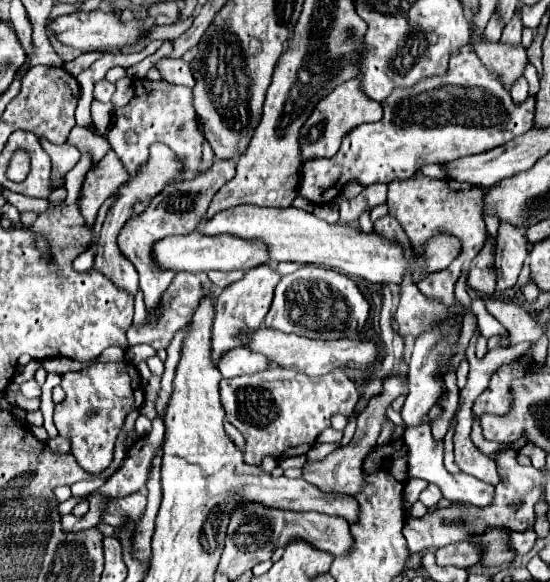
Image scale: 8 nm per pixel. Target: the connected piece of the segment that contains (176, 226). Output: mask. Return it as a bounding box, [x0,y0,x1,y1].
[117,160,235,314]

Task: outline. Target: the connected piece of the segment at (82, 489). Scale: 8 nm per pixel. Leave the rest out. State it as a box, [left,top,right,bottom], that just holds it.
[71,477,108,497]

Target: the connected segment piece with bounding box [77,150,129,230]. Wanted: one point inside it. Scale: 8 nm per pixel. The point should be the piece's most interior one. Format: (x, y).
(104, 179)

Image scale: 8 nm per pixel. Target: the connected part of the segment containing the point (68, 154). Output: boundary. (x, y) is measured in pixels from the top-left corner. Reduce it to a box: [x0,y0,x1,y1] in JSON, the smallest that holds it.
[39,138,81,188]

